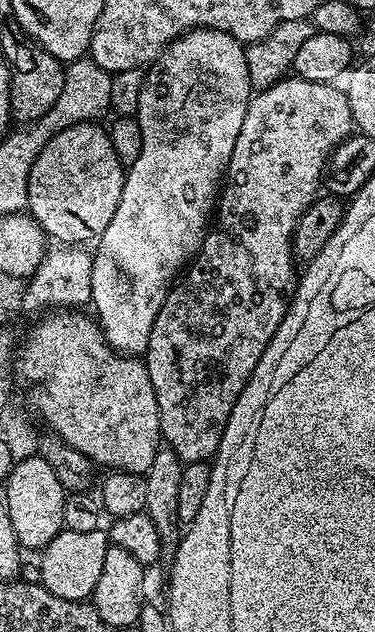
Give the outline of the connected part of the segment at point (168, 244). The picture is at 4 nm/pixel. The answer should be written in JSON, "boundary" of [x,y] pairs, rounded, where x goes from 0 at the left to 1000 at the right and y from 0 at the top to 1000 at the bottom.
{"boundary":[[[509,46],[507,51],[485,54],[421,89],[408,103],[387,111],[387,117],[389,130],[373,144],[373,163],[363,180],[373,195],[373,214],[384,214],[384,233],[373,233],[373,245],[365,248],[363,258],[352,258],[336,267],[336,288],[331,290],[331,302],[320,309],[320,328],[309,328],[309,340],[299,340],[299,353],[288,353],[288,359],[277,359],[269,375],[261,377],[245,394],[240,470],[245,489],[251,486],[248,494],[256,497],[261,513],[272,516],[283,541],[315,559],[339,562],[387,560],[395,549],[395,530],[405,530],[405,511],[416,511],[416,498],[427,498],[427,486],[437,486],[437,473],[451,467],[477,434],[499,424],[499,419],[536,396],[539,384],[549,378],[555,358],[576,337],[587,301],[603,278],[603,266],[619,252],[619,233],[629,233],[629,214],[640,214],[640,201],[651,196],[651,182],[661,176],[661,163],[672,152],[667,127],[661,125],[661,93],[648,66],[573,46]]]}

